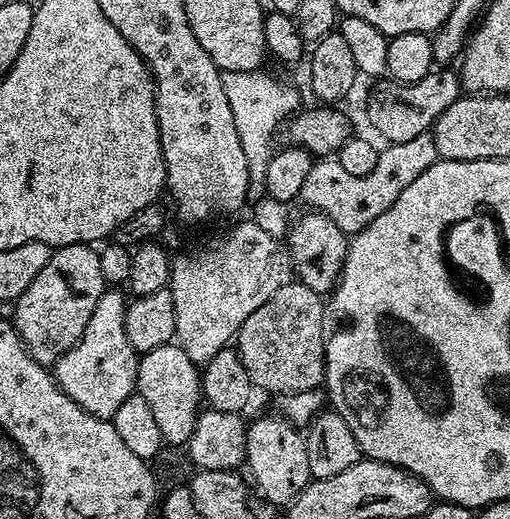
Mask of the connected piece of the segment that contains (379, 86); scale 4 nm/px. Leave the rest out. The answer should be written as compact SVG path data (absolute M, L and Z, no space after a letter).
M434 70L422 78L422 82L403 84L391 78L380 78L375 81L372 93L368 96L368 120L372 128L388 144L410 142L410 138L425 135L443 114L446 106L462 95L460 77L452 70Z

